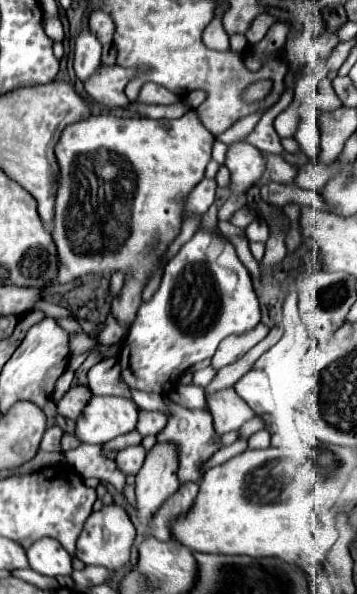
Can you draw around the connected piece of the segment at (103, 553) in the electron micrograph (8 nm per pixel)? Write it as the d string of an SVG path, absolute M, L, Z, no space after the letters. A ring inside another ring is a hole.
M107 504L97 512L91 512L89 518L85 520L83 532L79 534L75 556L83 560L85 564L101 564L107 566L111 572L119 570L123 564L129 562L131 554L131 544L135 540L135 526L129 520L127 512L119 504Z

